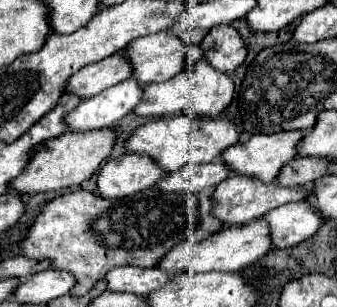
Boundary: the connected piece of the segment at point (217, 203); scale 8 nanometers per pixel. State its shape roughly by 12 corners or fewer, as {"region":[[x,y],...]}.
{"region":[[233,176],[215,188],[213,212],[223,226],[247,224],[305,186],[283,188]]}

